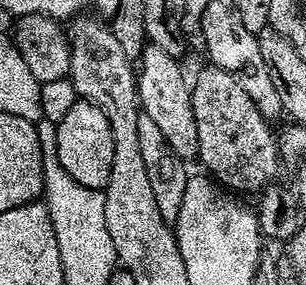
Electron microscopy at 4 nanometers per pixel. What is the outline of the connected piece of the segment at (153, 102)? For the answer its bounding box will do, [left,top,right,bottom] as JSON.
[136,42,199,161]

